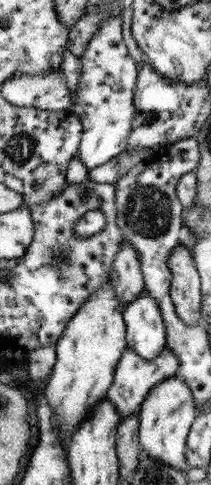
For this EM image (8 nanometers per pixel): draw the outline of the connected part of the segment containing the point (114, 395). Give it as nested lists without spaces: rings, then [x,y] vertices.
[[[166,345],[160,355],[152,360],[146,360],[133,348],[128,348],[120,357],[112,381],[112,388],[108,391],[109,401],[117,407],[120,421],[125,421],[125,417],[131,417],[131,415],[135,415],[135,413],[140,413],[141,405],[148,399],[149,393],[151,393],[157,385],[161,385],[160,381],[168,380],[171,376],[177,375],[179,367],[180,361],[169,345]]]

